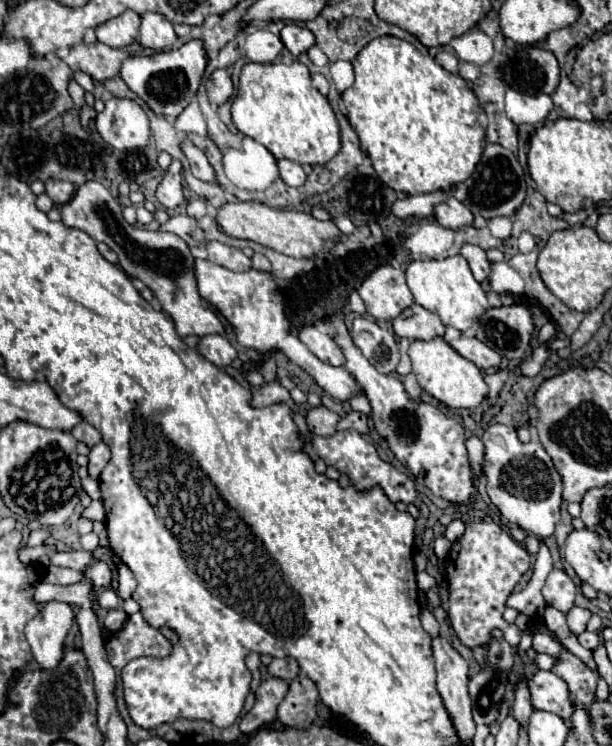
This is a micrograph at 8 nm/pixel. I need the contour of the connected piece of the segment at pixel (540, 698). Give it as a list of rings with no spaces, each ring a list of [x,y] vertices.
[[[539,670],[529,678],[529,690],[531,690],[531,700],[537,710],[547,710],[563,720],[571,718],[571,712],[575,712],[575,704],[571,704],[571,692],[559,676],[553,672]]]

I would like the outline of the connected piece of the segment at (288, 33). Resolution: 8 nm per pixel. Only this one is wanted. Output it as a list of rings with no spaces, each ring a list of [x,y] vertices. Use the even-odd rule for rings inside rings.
[[[287,24],[281,30],[281,40],[285,44],[285,48],[293,54],[299,56],[303,52],[307,52],[313,44],[315,44],[315,36],[309,28],[305,26],[297,26],[297,24]]]

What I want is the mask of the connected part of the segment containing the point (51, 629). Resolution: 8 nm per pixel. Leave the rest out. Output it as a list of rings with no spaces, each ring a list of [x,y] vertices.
[[[51,600],[41,606],[39,614],[25,626],[33,658],[41,668],[55,668],[63,656],[65,636],[73,624],[73,610],[65,602]]]

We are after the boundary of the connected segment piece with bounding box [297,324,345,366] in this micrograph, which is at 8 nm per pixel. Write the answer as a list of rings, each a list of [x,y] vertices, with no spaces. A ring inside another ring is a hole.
[[[303,326],[297,332],[299,340],[323,362],[331,364],[331,366],[343,366],[345,358],[341,354],[341,350],[337,348],[337,344],[333,342],[333,338],[329,334],[325,334],[323,330],[319,330],[317,326]]]

